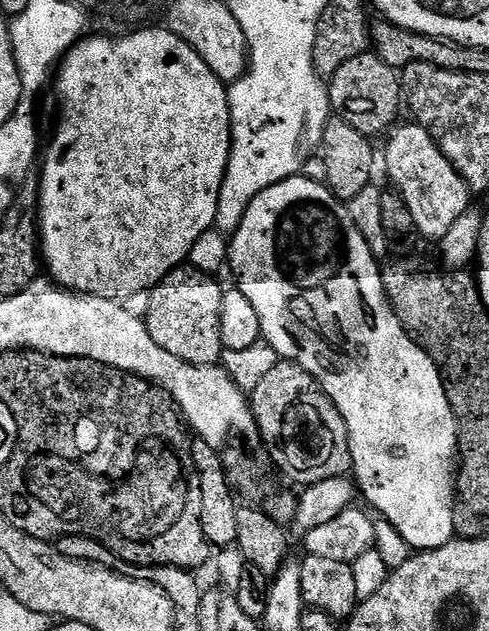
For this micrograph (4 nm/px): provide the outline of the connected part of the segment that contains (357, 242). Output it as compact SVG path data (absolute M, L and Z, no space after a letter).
M301 174L289 176L284 182L276 182L276 186L268 186L248 206L240 226L228 240L228 268L234 271L236 287L252 302L256 314L260 317L260 330L262 340L270 343L270 348L275 352L275 357L283 361L300 366L308 375L322 387L324 394L340 410L340 414L346 423L346 429L350 435L350 462L352 476L356 481L357 491L375 508L381 519L386 520L408 542L412 550L427 552L433 548L444 546L449 540L455 539L454 531L454 501L456 499L456 461L458 460L458 424L454 421L452 406L446 397L446 391L442 385L442 379L438 373L438 367L428 358L426 352L420 350L420 346L400 326L400 318L392 310L390 300L384 290L382 270L379 261L372 254L364 234L360 234L358 227L350 221L343 205L330 192L326 184L312 182Z

